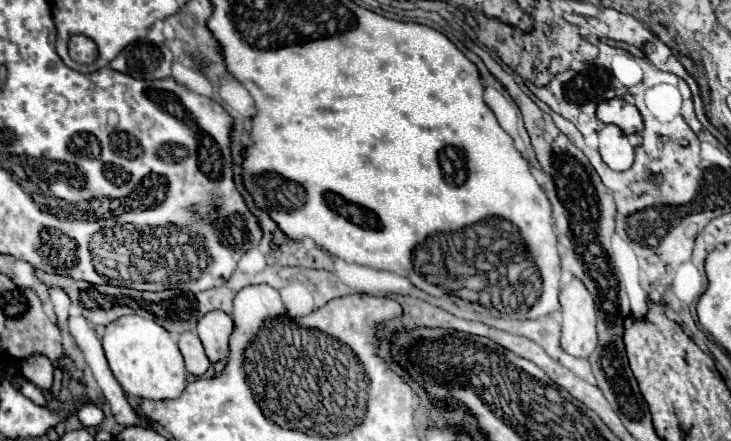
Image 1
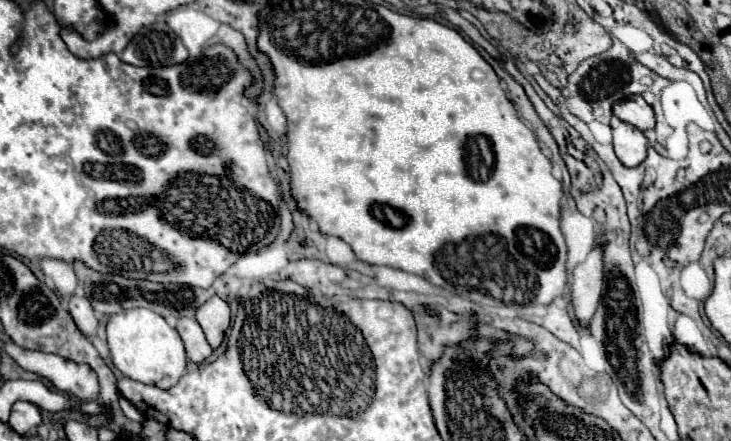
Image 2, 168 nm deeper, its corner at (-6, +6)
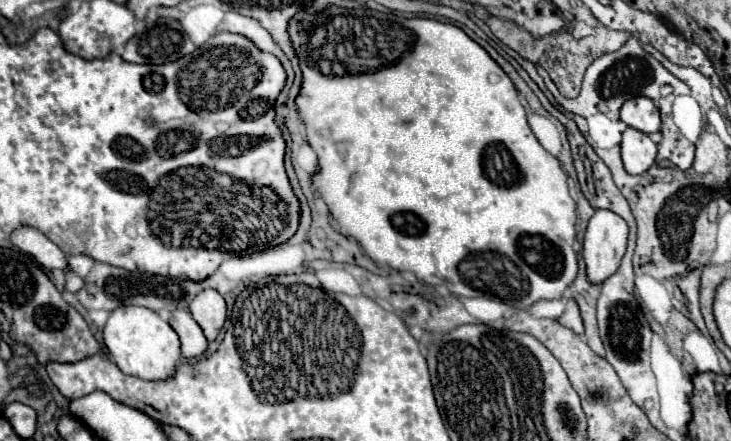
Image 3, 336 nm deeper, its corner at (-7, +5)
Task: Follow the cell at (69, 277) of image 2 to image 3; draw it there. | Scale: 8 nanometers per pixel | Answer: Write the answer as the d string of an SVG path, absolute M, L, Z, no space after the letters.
M23 225L23 227L15 229L11 233L11 241L21 251L33 255L47 269L61 269L63 271L63 267L67 267L67 257L63 255L63 251L35 227Z

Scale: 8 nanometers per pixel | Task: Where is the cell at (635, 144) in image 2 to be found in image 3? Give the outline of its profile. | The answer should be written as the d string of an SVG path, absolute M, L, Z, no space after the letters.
M627 129L623 133L623 141L621 141L621 155L623 155L623 163L625 169L629 173L645 173L657 157L657 145L649 139L649 135L637 131L637 129Z

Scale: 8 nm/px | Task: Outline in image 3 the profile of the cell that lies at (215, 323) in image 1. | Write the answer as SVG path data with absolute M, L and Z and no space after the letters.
M203 289L189 305L193 319L199 323L199 327L203 329L205 337L209 341L213 341L223 323L225 323L225 315L227 315L227 307L223 297L215 291L215 289Z

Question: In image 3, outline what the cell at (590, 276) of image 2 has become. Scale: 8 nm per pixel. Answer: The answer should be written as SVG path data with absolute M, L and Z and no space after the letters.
M609 209L595 211L589 219L583 243L583 259L591 283L603 283L617 271L625 255L627 235L629 227L623 217Z

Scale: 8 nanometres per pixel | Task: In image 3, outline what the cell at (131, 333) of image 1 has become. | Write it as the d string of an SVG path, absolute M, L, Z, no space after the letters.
M127 305L111 311L111 317L103 329L105 347L115 361L115 365L127 373L141 379L169 379L175 373L175 365L181 359L179 337L161 315L171 315L172 311L159 309L151 311L147 307Z

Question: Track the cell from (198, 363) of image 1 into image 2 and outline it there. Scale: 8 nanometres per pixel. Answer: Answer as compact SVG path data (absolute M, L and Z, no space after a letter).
M180 318L176 324L176 330L178 330L178 334L186 346L186 354L192 362L202 364L212 354L212 348L208 344L200 324L194 318Z

